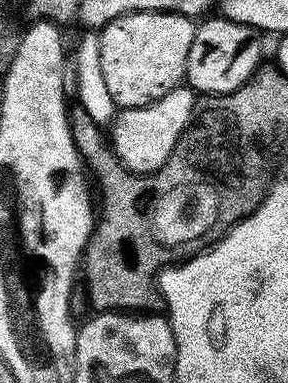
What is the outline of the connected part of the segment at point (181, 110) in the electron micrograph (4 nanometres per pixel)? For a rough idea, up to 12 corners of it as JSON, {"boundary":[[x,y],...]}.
{"boundary":[[178,87],[111,122],[131,173],[163,167],[190,128],[194,90]]}

